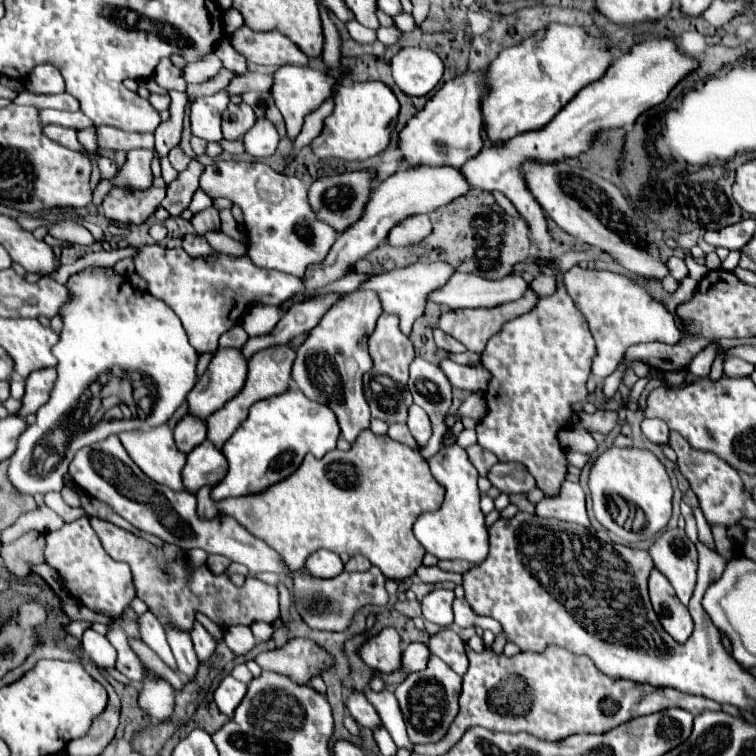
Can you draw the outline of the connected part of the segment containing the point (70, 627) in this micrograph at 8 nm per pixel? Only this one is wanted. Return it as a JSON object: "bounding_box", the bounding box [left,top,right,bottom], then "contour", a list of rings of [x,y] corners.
{"bounding_box":[65,621,92,643],"contour":[[[73,621],[65,627],[65,631],[68,635],[76,637],[81,643],[81,637],[84,630],[89,629],[92,626],[91,623],[85,621]]]}

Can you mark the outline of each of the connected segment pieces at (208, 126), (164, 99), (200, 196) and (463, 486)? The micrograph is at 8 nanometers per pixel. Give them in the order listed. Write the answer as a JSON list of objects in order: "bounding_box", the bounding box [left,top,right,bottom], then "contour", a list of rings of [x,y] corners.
[{"bounding_box":[190,89,230,141],"contour":[[[226,89],[218,91],[212,97],[200,97],[190,107],[190,131],[192,135],[204,141],[220,141],[220,119],[230,103],[230,95]]]},{"bounding_box":[148,94,171,112],"contour":[[[151,94],[148,100],[158,112],[169,109],[169,105],[171,102],[170,96],[168,94],[166,95]]]},{"bounding_box":[188,191,212,213],"contour":[[[196,191],[196,195],[194,195],[194,199],[192,199],[192,203],[190,203],[188,209],[192,213],[200,213],[200,211],[204,211],[208,207],[212,207],[212,199],[208,195],[204,195],[202,191]]]},{"bounding_box":[414,443,488,563],"contour":[[[456,443],[442,447],[430,459],[430,471],[434,479],[444,487],[444,503],[434,513],[424,513],[414,523],[414,535],[422,547],[438,559],[466,559],[480,563],[488,555],[488,531],[484,525],[484,513],[480,511],[480,491],[478,491],[478,471],[468,461],[468,455]]]}]

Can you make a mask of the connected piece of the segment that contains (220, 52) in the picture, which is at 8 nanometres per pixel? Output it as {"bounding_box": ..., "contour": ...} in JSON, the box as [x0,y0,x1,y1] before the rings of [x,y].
{"bounding_box":[214,37,248,75],"contour":[[[222,37],[222,39],[216,43],[214,53],[222,59],[224,67],[226,67],[228,71],[232,71],[234,75],[244,75],[244,73],[248,73],[246,59],[244,59],[244,57],[240,57],[240,53],[238,53],[238,51],[234,51],[234,49],[230,47],[230,41],[228,41],[226,37]]]}

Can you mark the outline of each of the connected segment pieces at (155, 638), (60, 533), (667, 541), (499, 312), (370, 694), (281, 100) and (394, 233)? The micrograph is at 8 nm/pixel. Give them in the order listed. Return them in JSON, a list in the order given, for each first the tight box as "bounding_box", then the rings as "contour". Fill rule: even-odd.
[{"bounding_box":[137,611,177,671],"contour":[[[150,611],[139,615],[137,619],[141,639],[165,662],[177,671],[177,663],[167,642],[164,628],[158,618]],[[144,616],[147,616],[145,621]]]},{"bounding_box":[44,517,134,611],"contour":[[[80,517],[72,523],[64,523],[62,529],[48,533],[44,559],[50,567],[54,567],[60,577],[66,581],[70,593],[90,609],[102,611],[124,611],[134,599],[130,567],[126,563],[114,561],[102,547],[98,535],[92,531],[88,517]]]},{"bounding_box":[650,529,698,605],"contour":[[[666,529],[650,547],[656,569],[672,583],[678,599],[688,605],[698,569],[696,545],[686,537],[684,529]]]},{"bounding_box":[438,291,538,353],"contour":[[[526,291],[516,301],[508,301],[490,309],[452,309],[440,315],[438,327],[466,345],[468,351],[482,353],[488,339],[500,331],[504,321],[528,313],[536,305],[538,295]]]},{"bounding_box":[364,689,412,753],"contour":[[[366,689],[364,695],[374,705],[374,709],[378,711],[378,715],[380,715],[384,727],[390,731],[396,747],[398,749],[408,749],[412,753],[412,743],[408,741],[408,735],[404,731],[404,719],[400,715],[400,707],[396,703],[394,693],[390,693],[390,691],[376,693],[372,689]]]},{"bounding_box":[272,65,338,141],"contour":[[[284,65],[274,73],[274,87],[272,87],[272,97],[284,115],[286,121],[286,133],[288,139],[294,141],[302,129],[304,117],[308,113],[314,113],[330,95],[338,79],[326,71],[326,69],[312,69],[312,67],[296,67],[296,65]]]},{"bounding_box":[386,215,432,247],"contour":[[[410,215],[390,229],[386,241],[394,247],[404,247],[418,243],[420,239],[430,235],[430,231],[432,231],[432,223],[428,215]]]}]

